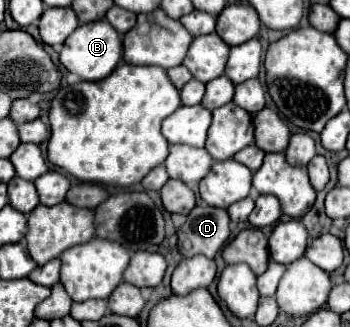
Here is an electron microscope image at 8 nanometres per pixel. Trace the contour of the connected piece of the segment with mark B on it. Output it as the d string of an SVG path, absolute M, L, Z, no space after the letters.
M106 19L80 25L68 37L68 41L64 41L64 47L60 51L60 63L70 73L76 73L80 79L88 79L88 81L100 81L108 77L108 73L112 73L112 69L120 63L120 59L122 59L122 39L116 33L116 29L108 25Z

